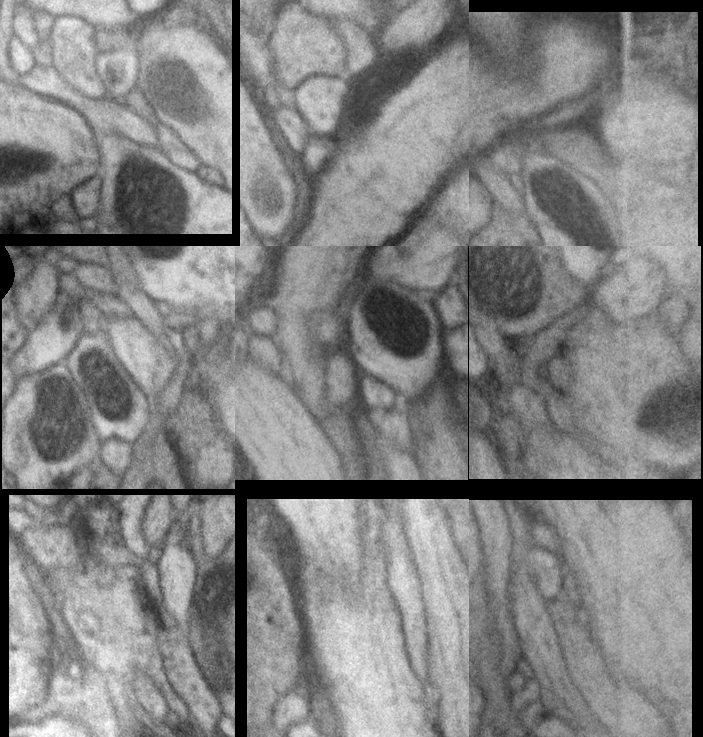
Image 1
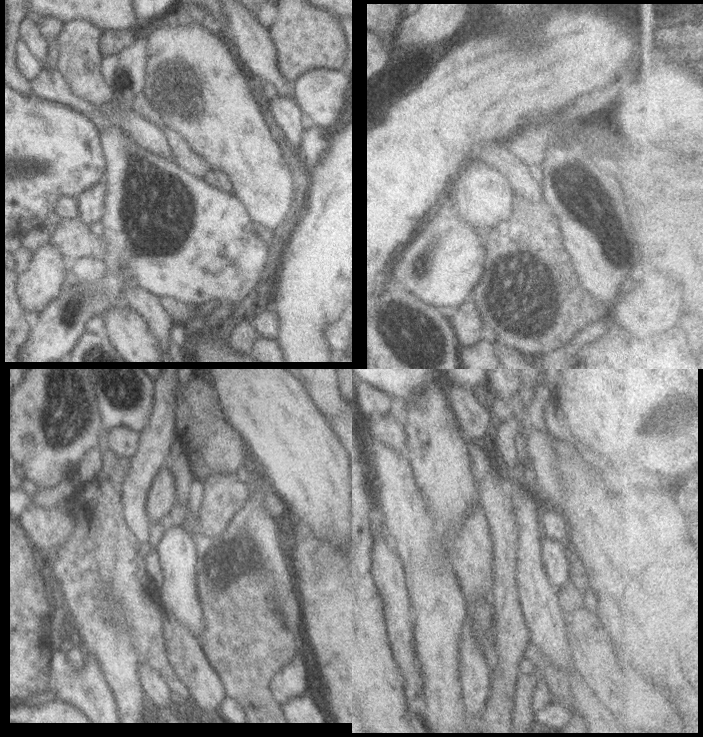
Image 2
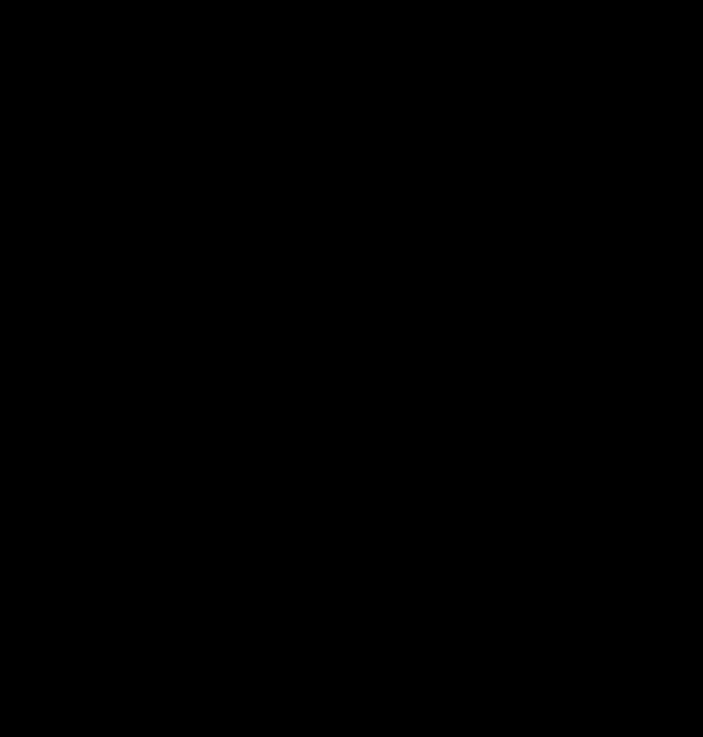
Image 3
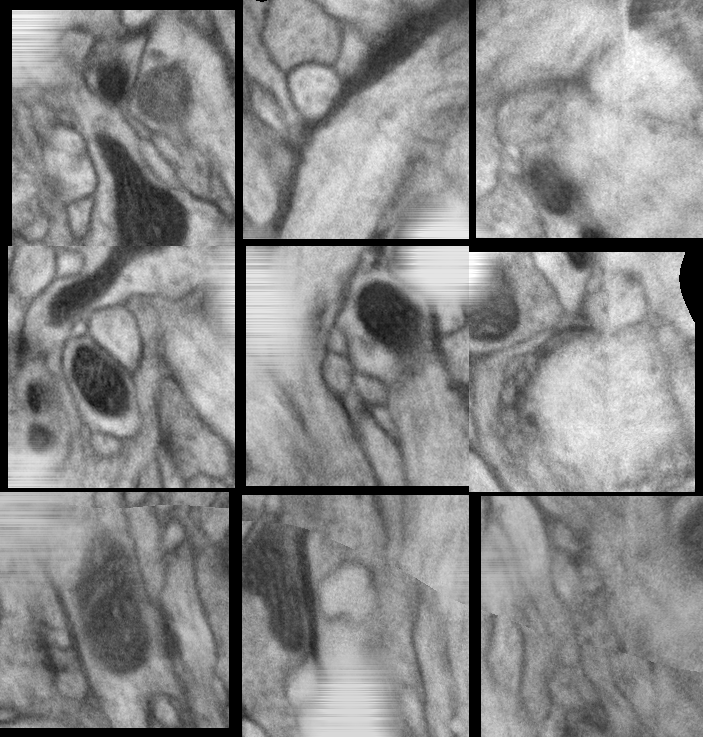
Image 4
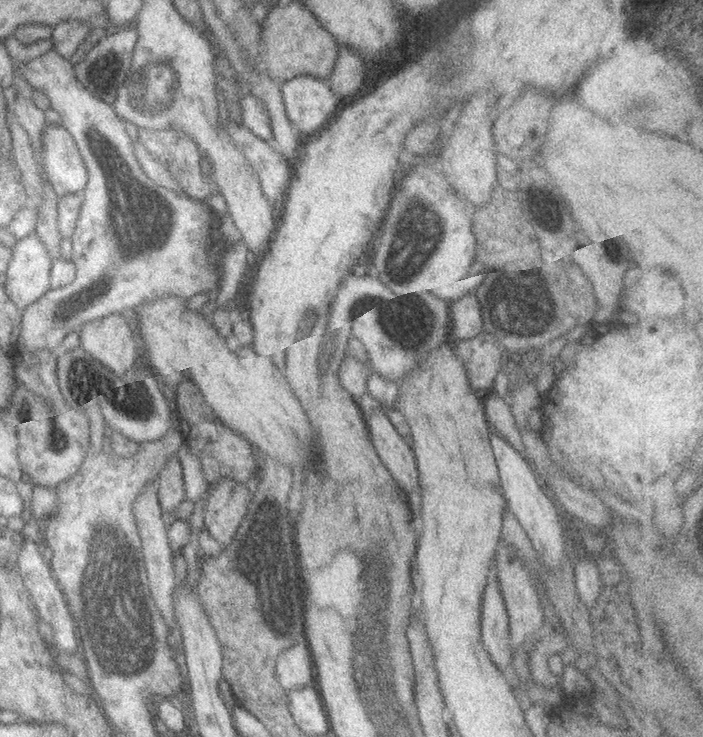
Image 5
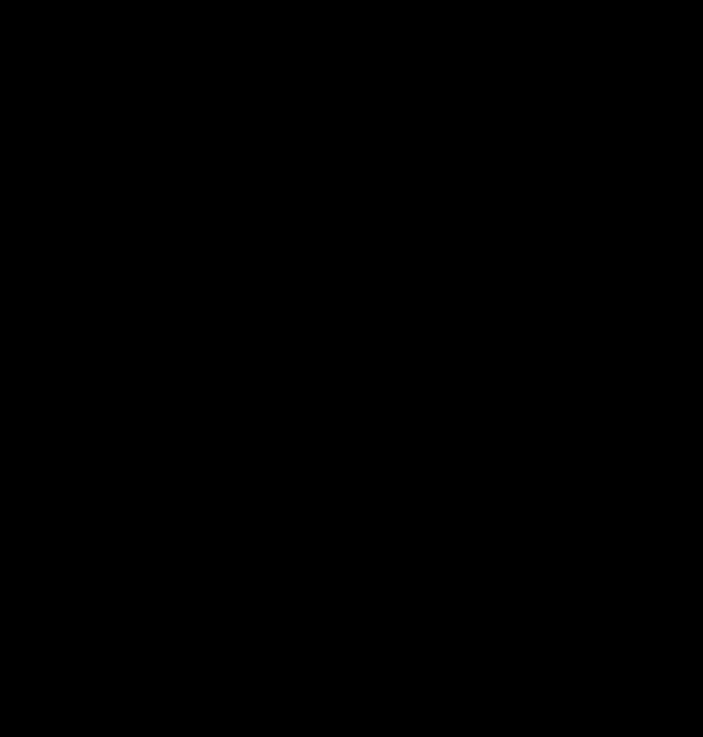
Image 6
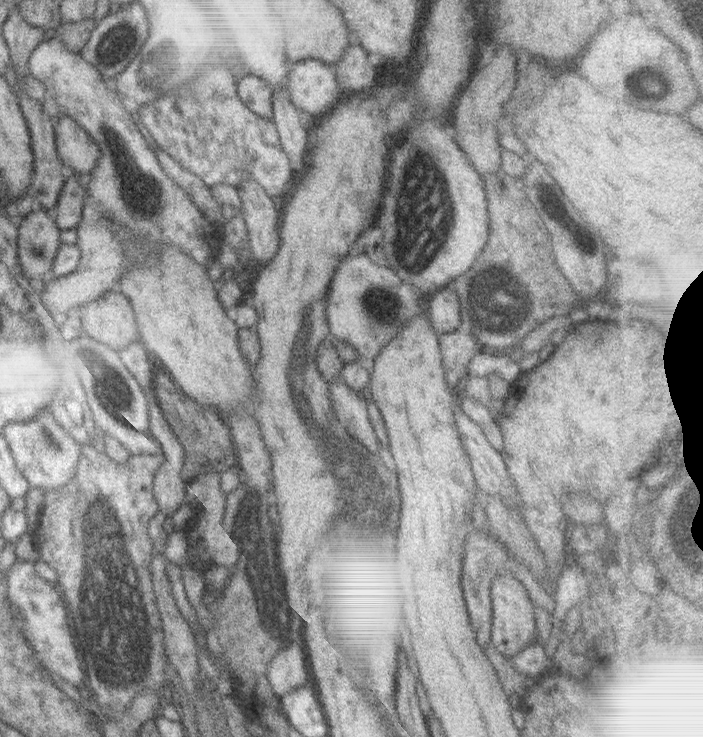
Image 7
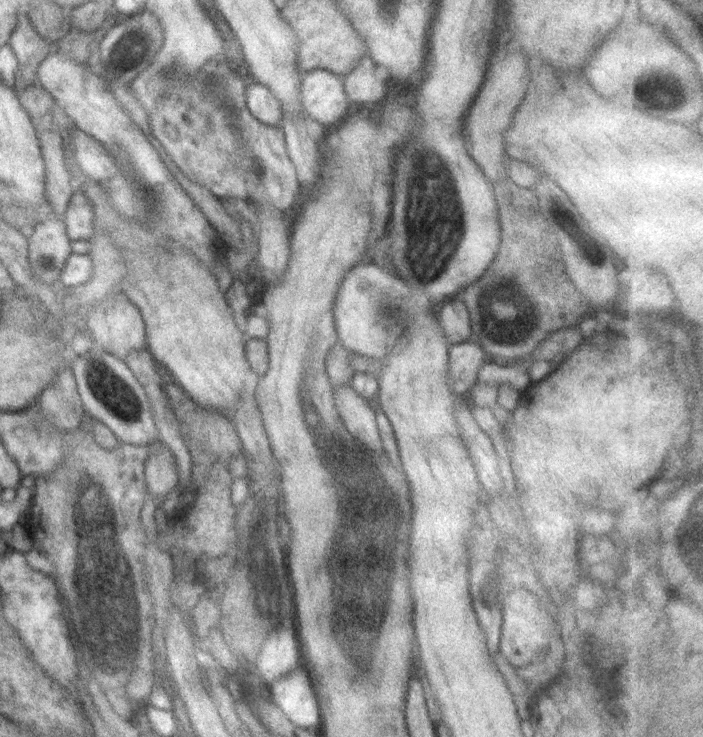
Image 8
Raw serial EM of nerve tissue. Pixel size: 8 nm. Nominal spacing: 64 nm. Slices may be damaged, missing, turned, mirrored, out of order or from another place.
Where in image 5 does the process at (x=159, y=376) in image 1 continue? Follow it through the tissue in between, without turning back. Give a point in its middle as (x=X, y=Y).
(x=112, y=341)

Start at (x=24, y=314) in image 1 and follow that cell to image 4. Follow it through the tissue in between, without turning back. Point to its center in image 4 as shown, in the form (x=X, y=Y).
(x=33, y=266)

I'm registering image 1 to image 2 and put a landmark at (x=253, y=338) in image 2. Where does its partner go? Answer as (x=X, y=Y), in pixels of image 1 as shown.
(x=248, y=333)

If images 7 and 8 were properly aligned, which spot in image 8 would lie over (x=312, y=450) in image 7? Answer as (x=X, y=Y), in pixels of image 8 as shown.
(x=321, y=460)

